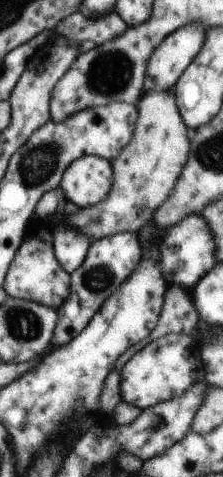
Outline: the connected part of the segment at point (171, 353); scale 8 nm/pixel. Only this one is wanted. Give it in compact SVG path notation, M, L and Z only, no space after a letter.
M169 333L161 339L151 341L139 353L135 353L121 371L121 395L125 403L139 409L147 409L163 401L179 397L195 381L204 379L206 374L201 359L200 343L190 335Z

